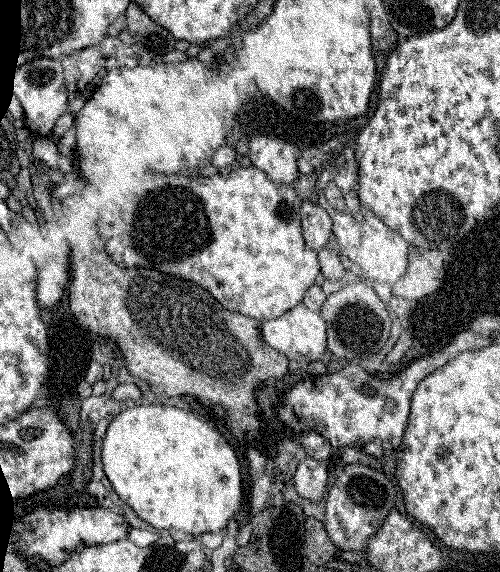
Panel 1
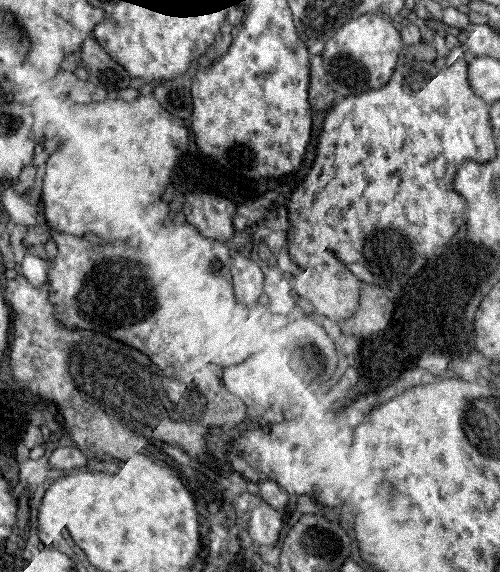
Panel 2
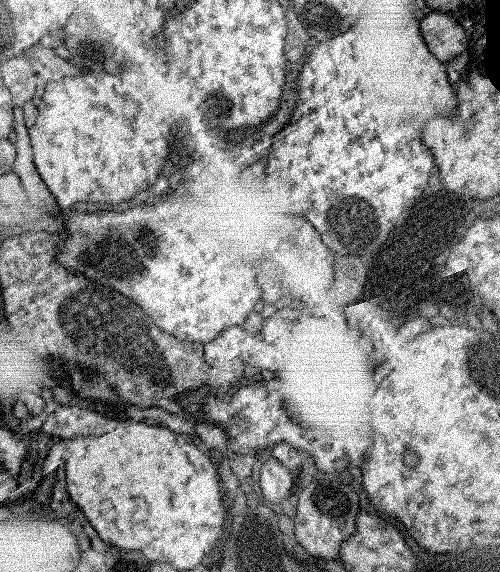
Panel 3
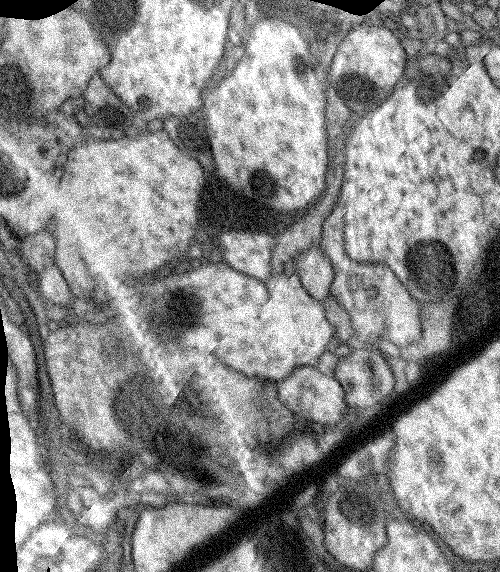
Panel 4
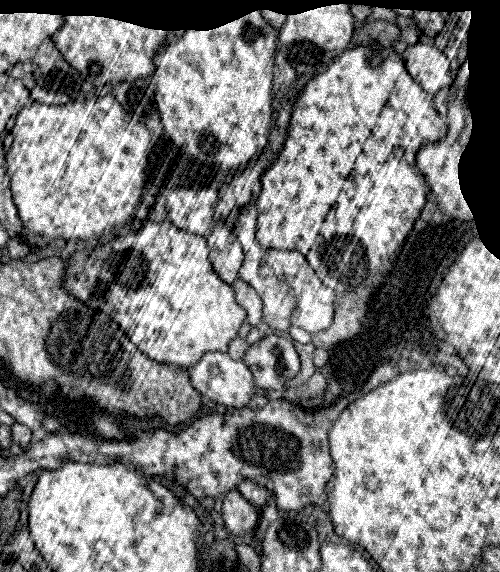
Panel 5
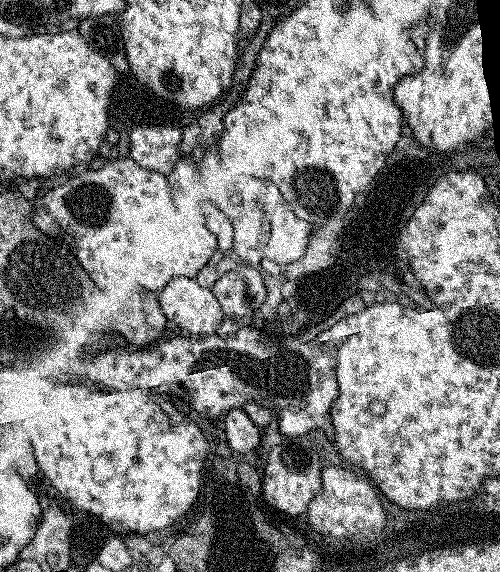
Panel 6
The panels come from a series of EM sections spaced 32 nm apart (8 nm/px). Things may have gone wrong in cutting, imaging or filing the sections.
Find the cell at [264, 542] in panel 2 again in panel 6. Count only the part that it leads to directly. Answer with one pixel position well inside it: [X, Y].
[244, 437]

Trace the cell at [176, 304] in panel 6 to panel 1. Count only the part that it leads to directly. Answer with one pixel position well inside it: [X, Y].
[301, 335]

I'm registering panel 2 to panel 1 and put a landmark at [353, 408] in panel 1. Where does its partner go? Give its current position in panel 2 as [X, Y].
[313, 456]

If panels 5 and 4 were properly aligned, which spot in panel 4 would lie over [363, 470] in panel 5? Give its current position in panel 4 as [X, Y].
[425, 441]

